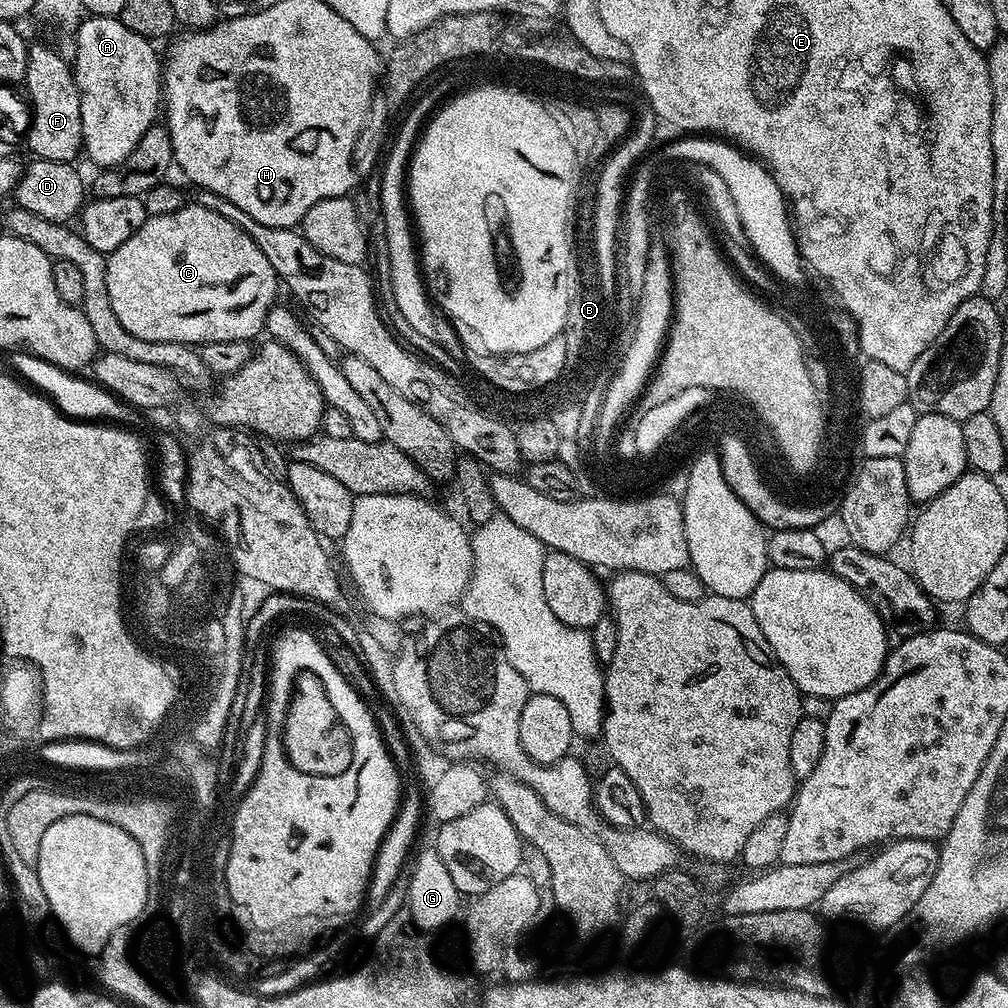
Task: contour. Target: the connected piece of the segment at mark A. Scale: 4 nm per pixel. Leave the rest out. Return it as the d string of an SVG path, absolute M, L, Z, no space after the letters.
M88 16L81 21L76 30L76 59L74 61L74 75L76 77L76 85L78 86L78 98L82 106L82 138L84 146L83 155L89 156L97 165L97 169L107 169L118 167L124 161L130 158L138 146L138 142L142 141L142 136L146 134L150 128L157 123L156 115L162 112L162 60L156 57L157 45L153 41L147 40L142 34L136 34L134 31L126 27L119 17L113 16Z

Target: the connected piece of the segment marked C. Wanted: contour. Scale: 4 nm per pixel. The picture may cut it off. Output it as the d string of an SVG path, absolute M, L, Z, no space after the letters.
M198 202L185 203L184 207L174 210L173 213L149 216L148 221L137 232L130 234L130 238L126 238L126 242L122 242L122 246L118 246L118 250L107 253L107 257L106 294L110 294L110 307L114 309L114 315L118 317L118 322L122 322L122 326L126 330L130 330L130 334L134 334L134 338L146 338L146 342L178 342L193 346L214 343L215 341L243 340L252 342L259 332L265 331L266 314L278 300L278 296L276 296L276 288L278 289L276 271L274 266L270 266L266 254L262 254L262 250L258 250L258 246L254 246L254 238L250 238L250 234L243 232L230 218L222 218L222 214L202 206Z

